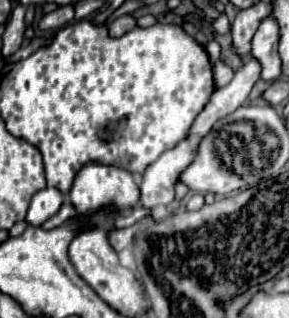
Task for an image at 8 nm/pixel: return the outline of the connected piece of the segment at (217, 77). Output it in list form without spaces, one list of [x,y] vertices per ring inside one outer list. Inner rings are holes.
[[[221,60],[213,65],[213,79],[217,88],[227,85],[234,77],[234,72]]]

